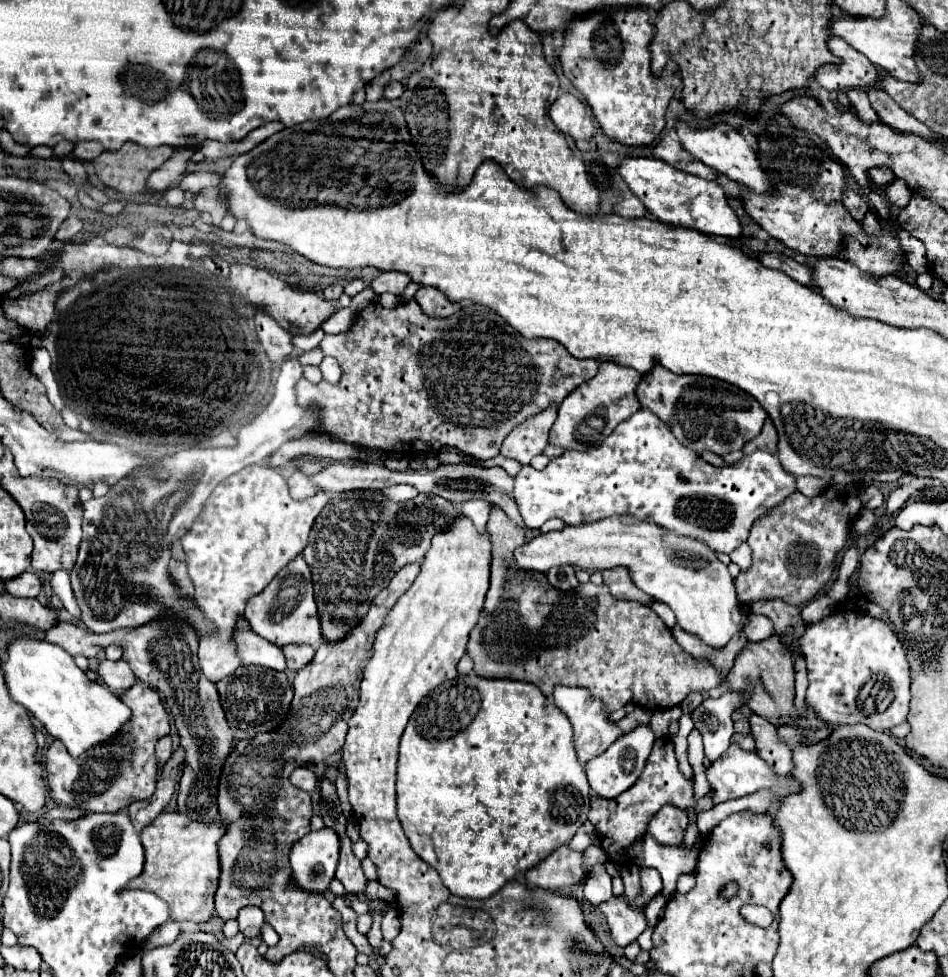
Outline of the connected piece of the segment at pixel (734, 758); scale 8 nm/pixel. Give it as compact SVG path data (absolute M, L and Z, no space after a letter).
M731 745L721 759L717 759L715 763L709 765L707 781L711 785L711 799L713 799L715 805L723 803L723 801L729 801L729 799L739 799L739 797L751 795L759 789L771 789L779 797L787 797L787 795L793 795L793 793L801 791L801 783L793 775L783 775L781 777L781 775L773 773L773 769L757 753L743 751L737 745Z

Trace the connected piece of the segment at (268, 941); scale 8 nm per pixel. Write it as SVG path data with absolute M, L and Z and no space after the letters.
M265 923L263 927L261 927L261 935L253 941L253 945L255 945L255 947L259 947L261 943L265 943L265 945L275 945L277 941L279 941L279 935L275 935L275 929L268 923Z

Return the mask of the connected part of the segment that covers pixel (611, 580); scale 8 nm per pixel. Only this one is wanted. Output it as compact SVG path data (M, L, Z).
M613 567L603 571L603 583L609 587L611 595L617 599L625 599L625 601L637 601L643 605L649 605L653 599L647 597L643 591L639 591L633 583L631 577L627 575L625 567Z

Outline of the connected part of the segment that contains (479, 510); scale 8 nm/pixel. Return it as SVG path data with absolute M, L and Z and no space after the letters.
M465 501L459 505L459 509L479 527L479 531L485 529L485 513L491 511L491 505L487 501Z

